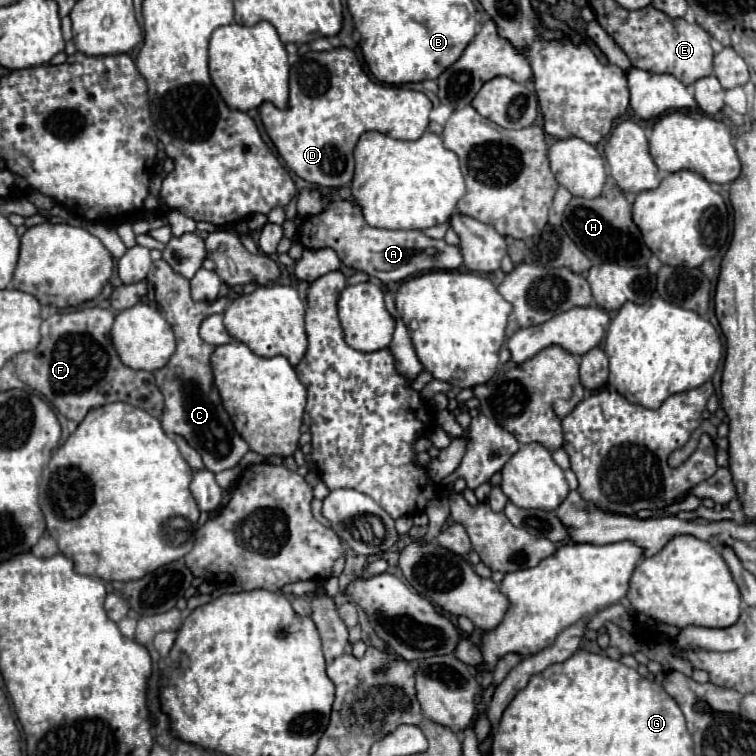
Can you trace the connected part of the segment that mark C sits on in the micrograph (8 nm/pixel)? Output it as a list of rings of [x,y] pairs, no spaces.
[[[160,259],[152,263],[148,273],[148,281],[156,289],[156,303],[162,309],[162,315],[172,325],[176,335],[176,353],[170,363],[158,371],[154,371],[158,389],[164,395],[164,413],[162,413],[162,429],[168,435],[180,435],[190,447],[194,447],[206,465],[208,471],[220,473],[240,463],[240,459],[248,453],[248,443],[236,433],[230,415],[226,413],[220,393],[214,385],[212,375],[212,353],[214,345],[204,343],[200,339],[200,325],[208,315],[222,313],[228,305],[228,297],[220,297],[216,301],[194,301],[190,297],[190,283],[182,275],[174,273],[170,265]]]

